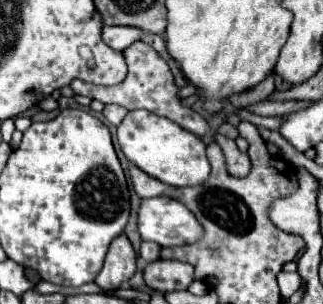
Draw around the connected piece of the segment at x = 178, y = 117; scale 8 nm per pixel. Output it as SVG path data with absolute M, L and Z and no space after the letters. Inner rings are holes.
M143 41L131 45L125 53L125 59L127 59L127 65L129 65L129 73L127 73L127 79L115 87L101 87L101 85L87 85L79 79L75 79L71 83L71 89L77 93L77 95L85 95L85 97L91 97L91 99L97 99L101 103L117 103L121 107L125 107L127 111L135 111L135 109L145 109L145 111L151 111L155 115L161 115L161 117L167 117L171 119L173 123L181 125L183 129L203 137L207 131L209 131L209 123L199 115L195 113L193 109L187 109L181 105L181 99L177 97L177 85L173 81L173 75L171 75L171 69L169 65L149 47L145 45Z

